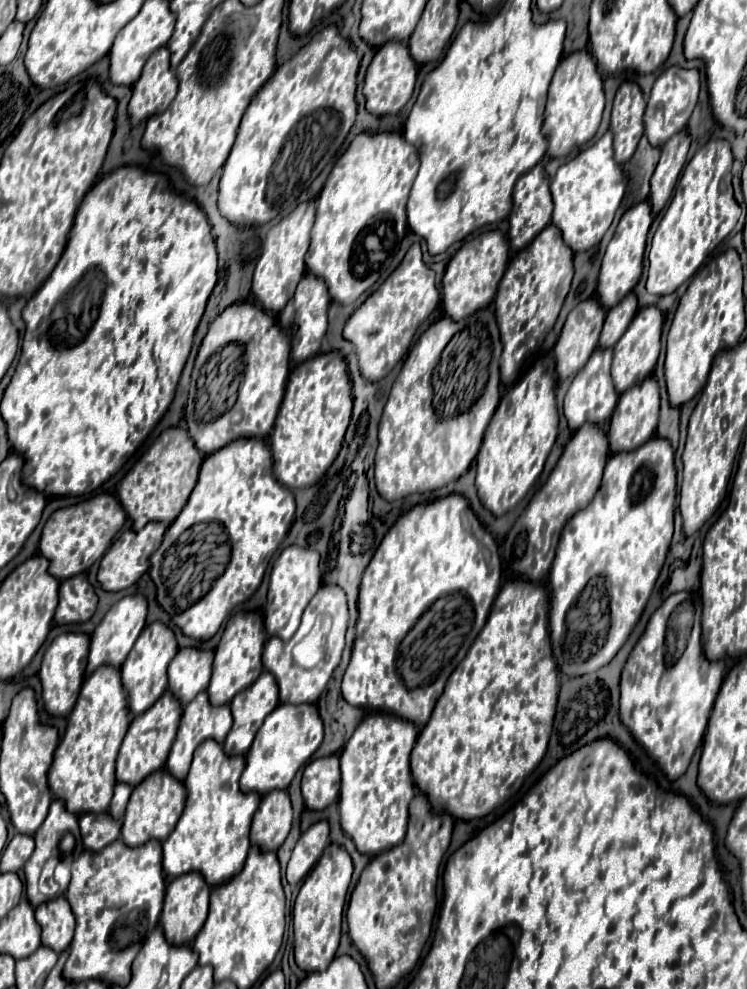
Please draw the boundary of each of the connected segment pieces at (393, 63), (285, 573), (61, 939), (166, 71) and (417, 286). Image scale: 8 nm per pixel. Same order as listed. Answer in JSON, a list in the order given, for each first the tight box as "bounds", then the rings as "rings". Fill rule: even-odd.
[{"bounds":[364,41,418,115],"rings":[[[388,41],[382,47],[378,47],[364,79],[364,95],[366,95],[366,109],[374,115],[386,115],[386,113],[398,113],[406,101],[412,97],[414,83],[416,83],[416,71],[418,65],[414,63],[408,47],[400,41]]]},{"bounds":[264,545,322,641],"rings":[[[300,545],[286,547],[280,553],[280,557],[274,561],[270,571],[270,587],[264,607],[266,633],[270,637],[278,635],[280,639],[288,641],[300,625],[304,605],[308,605],[308,601],[312,599],[312,595],[320,585],[322,585],[322,573],[320,573],[320,555],[316,553],[316,549],[308,549]]]},{"bounds":[36,895,76,953],"rings":[[[60,895],[38,905],[36,921],[42,927],[42,943],[46,947],[50,947],[56,953],[62,953],[64,949],[68,949],[74,935],[76,919],[66,897]]]},{"bounds":[128,47,178,125],"rings":[[[160,47],[146,61],[140,79],[132,85],[132,99],[128,103],[132,125],[162,113],[174,99],[176,89],[178,79],[170,67],[170,51]]]},{"bounds":[344,243,440,381],"rings":[[[414,243],[396,271],[352,313],[344,327],[344,337],[352,341],[358,353],[360,371],[368,381],[386,377],[406,355],[418,325],[436,309],[440,293],[434,285],[434,271],[422,261],[420,245]]]}]

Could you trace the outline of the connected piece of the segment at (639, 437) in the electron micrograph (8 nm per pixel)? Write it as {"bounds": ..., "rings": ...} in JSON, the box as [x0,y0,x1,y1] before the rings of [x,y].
{"bounds":[608,377,660,453],"rings":[[[648,377],[642,383],[636,383],[634,387],[626,389],[620,395],[618,405],[616,405],[612,419],[610,419],[610,427],[608,427],[610,451],[612,453],[632,451],[632,449],[640,447],[644,441],[648,441],[656,431],[658,413],[660,413],[660,393],[658,393],[658,383],[654,377]]]}

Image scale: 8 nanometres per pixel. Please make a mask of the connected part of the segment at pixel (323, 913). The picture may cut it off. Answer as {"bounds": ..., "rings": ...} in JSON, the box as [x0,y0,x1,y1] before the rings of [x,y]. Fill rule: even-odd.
{"bounds":[292,843,352,971],"rings":[[[330,843],[320,861],[314,865],[310,875],[306,877],[304,885],[300,887],[300,893],[294,901],[292,909],[292,923],[294,923],[294,955],[296,965],[302,971],[324,971],[332,957],[336,955],[338,943],[340,943],[340,925],[342,925],[342,913],[344,913],[344,901],[352,877],[352,859],[348,851],[338,845]]]}

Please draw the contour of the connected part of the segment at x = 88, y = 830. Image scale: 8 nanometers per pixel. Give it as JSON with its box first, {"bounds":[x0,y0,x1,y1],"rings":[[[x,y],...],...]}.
{"bounds":[78,813,120,851],"rings":[[[84,813],[78,817],[82,841],[88,851],[100,851],[120,837],[120,823],[110,813]]]}

